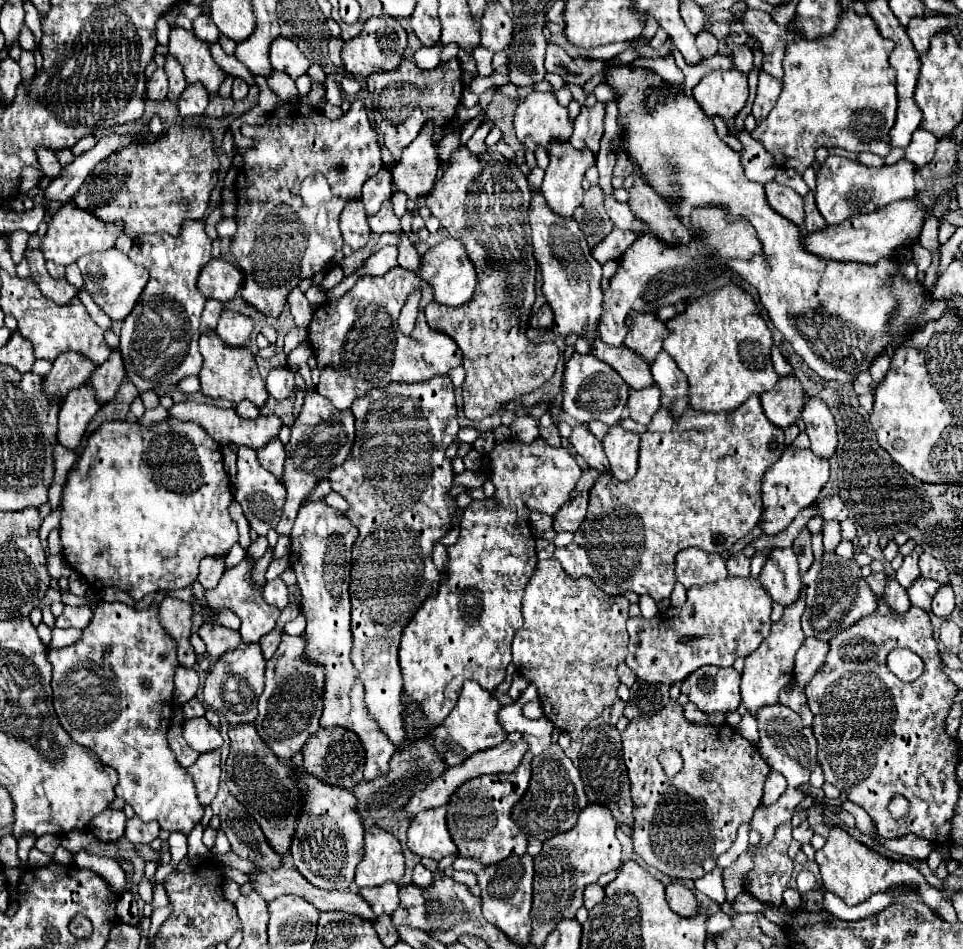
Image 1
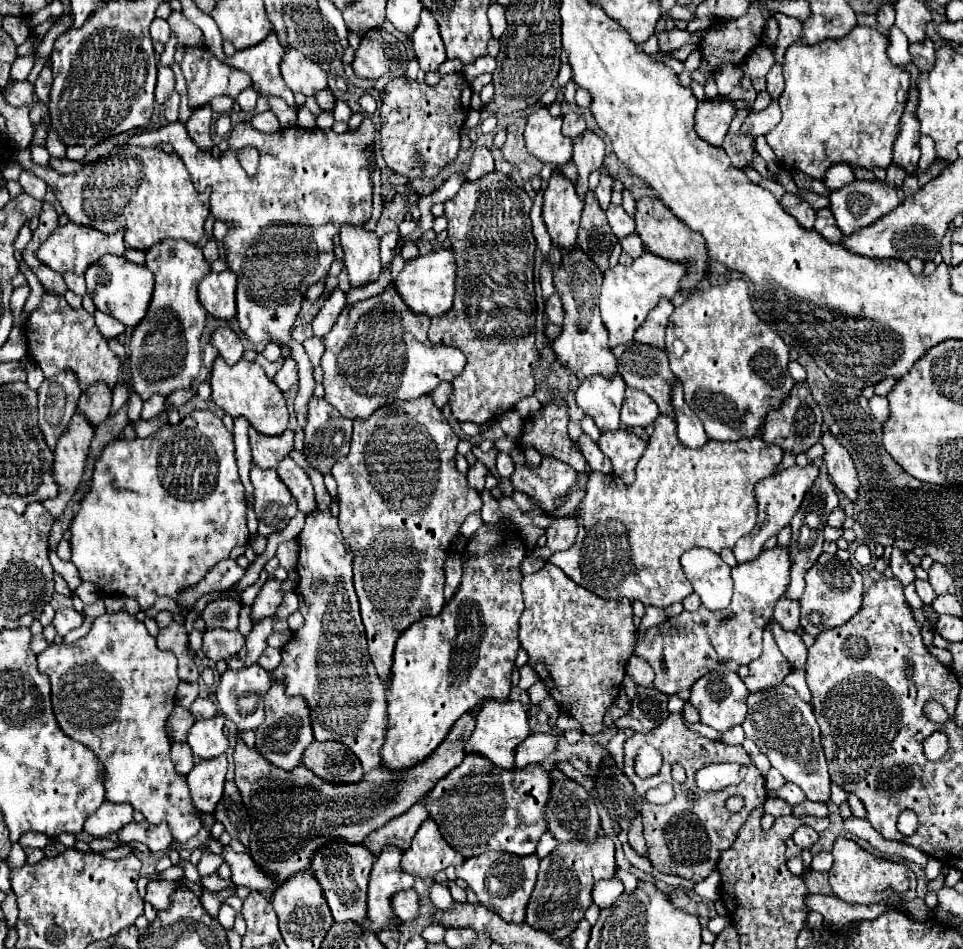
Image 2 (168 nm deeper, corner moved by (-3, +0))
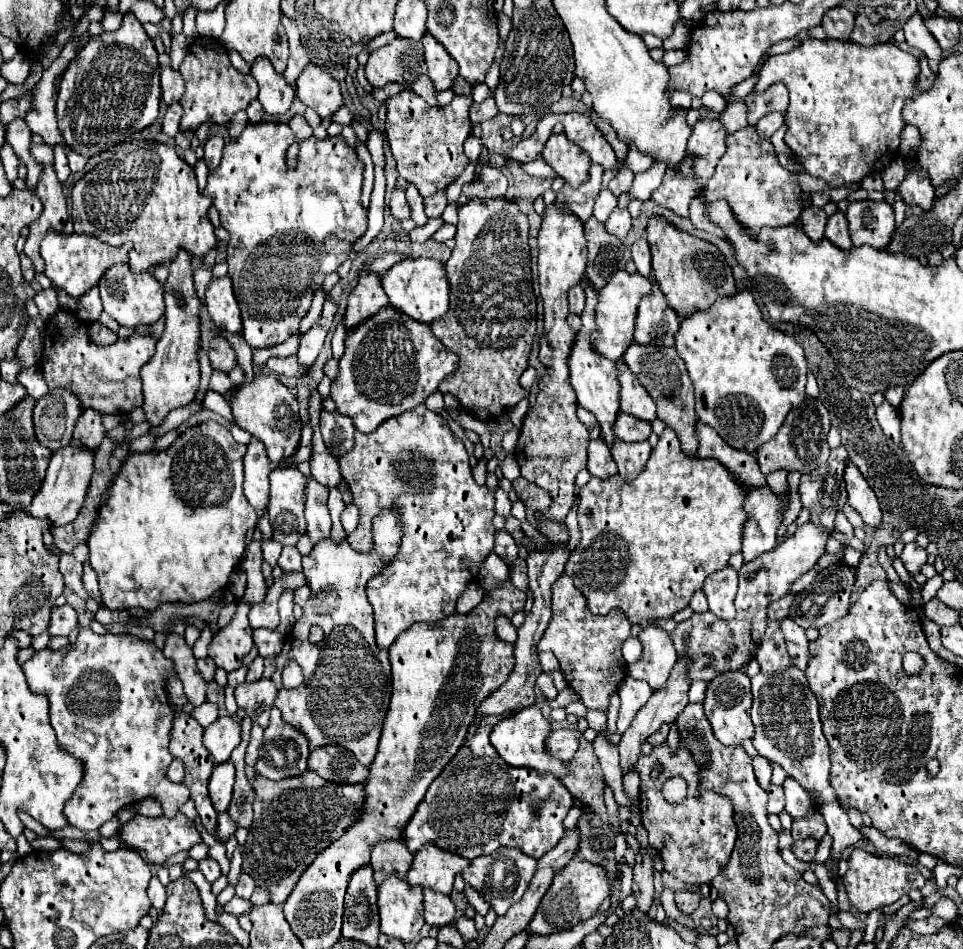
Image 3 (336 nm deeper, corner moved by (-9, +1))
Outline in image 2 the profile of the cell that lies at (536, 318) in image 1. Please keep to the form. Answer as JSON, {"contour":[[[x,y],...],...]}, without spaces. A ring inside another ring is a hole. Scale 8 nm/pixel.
{"contour":[[[554,294],[554,296],[548,298],[548,302],[546,302],[546,314],[548,314],[550,322],[562,324],[562,320],[564,320],[564,310],[562,310],[562,300],[560,300],[558,294]]]}

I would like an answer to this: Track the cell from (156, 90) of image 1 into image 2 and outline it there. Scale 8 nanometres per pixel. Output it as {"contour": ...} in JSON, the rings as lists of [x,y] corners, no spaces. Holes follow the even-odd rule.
{"contour":[[[158,66],[158,84],[156,84],[156,102],[158,104],[164,104],[170,98],[170,94],[174,92],[174,84],[176,84],[174,72],[168,66]]]}

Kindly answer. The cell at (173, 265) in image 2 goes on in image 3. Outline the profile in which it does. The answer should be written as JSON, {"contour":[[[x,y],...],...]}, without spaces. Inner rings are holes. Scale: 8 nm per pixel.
{"contour":[[[178,251],[176,259],[172,259],[170,263],[170,275],[164,283],[164,289],[166,289],[164,293],[164,303],[166,303],[164,333],[156,343],[154,357],[140,371],[142,393],[144,393],[142,409],[152,427],[158,427],[170,409],[192,403],[194,393],[200,387],[198,349],[200,349],[200,311],[204,305],[198,299],[192,271],[194,271],[192,257],[186,251]]]}

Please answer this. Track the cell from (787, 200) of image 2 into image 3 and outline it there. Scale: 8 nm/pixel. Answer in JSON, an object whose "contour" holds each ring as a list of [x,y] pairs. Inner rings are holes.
{"contour":[[[808,205],[802,209],[800,213],[800,223],[804,233],[812,239],[812,241],[820,241],[824,237],[824,225],[826,225],[826,213],[820,207]]]}

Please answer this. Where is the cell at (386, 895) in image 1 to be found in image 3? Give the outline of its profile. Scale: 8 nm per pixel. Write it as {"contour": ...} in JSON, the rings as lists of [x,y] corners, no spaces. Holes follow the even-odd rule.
{"contour":[[[424,889],[424,921],[428,925],[448,925],[454,919],[454,903],[448,895],[436,893],[432,889]]]}

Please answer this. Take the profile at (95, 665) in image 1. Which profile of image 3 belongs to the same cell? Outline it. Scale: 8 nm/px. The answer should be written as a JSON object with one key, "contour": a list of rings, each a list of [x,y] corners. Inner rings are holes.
{"contour":[[[80,629],[78,639],[66,653],[64,649],[40,649],[24,663],[24,673],[30,689],[36,693],[46,693],[50,699],[50,717],[58,743],[84,763],[84,781],[64,807],[64,815],[72,827],[82,831],[98,831],[116,815],[118,809],[136,805],[146,797],[154,797],[162,805],[164,817],[172,819],[190,799],[184,783],[172,783],[166,779],[166,771],[172,763],[172,755],[168,755],[168,739],[174,717],[164,715],[160,707],[168,705],[168,695],[164,689],[166,679],[176,673],[172,661],[164,659],[164,653],[152,641],[138,639],[130,633],[96,635],[90,629]]]}

